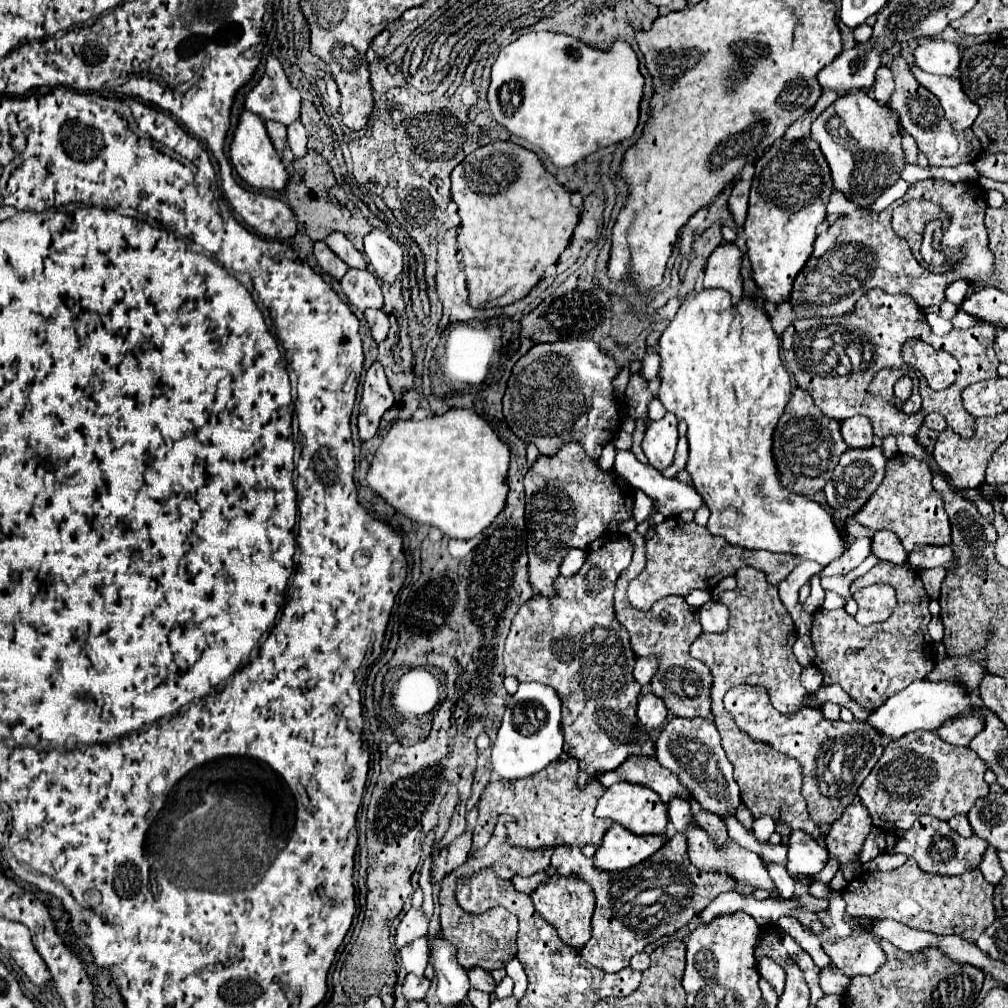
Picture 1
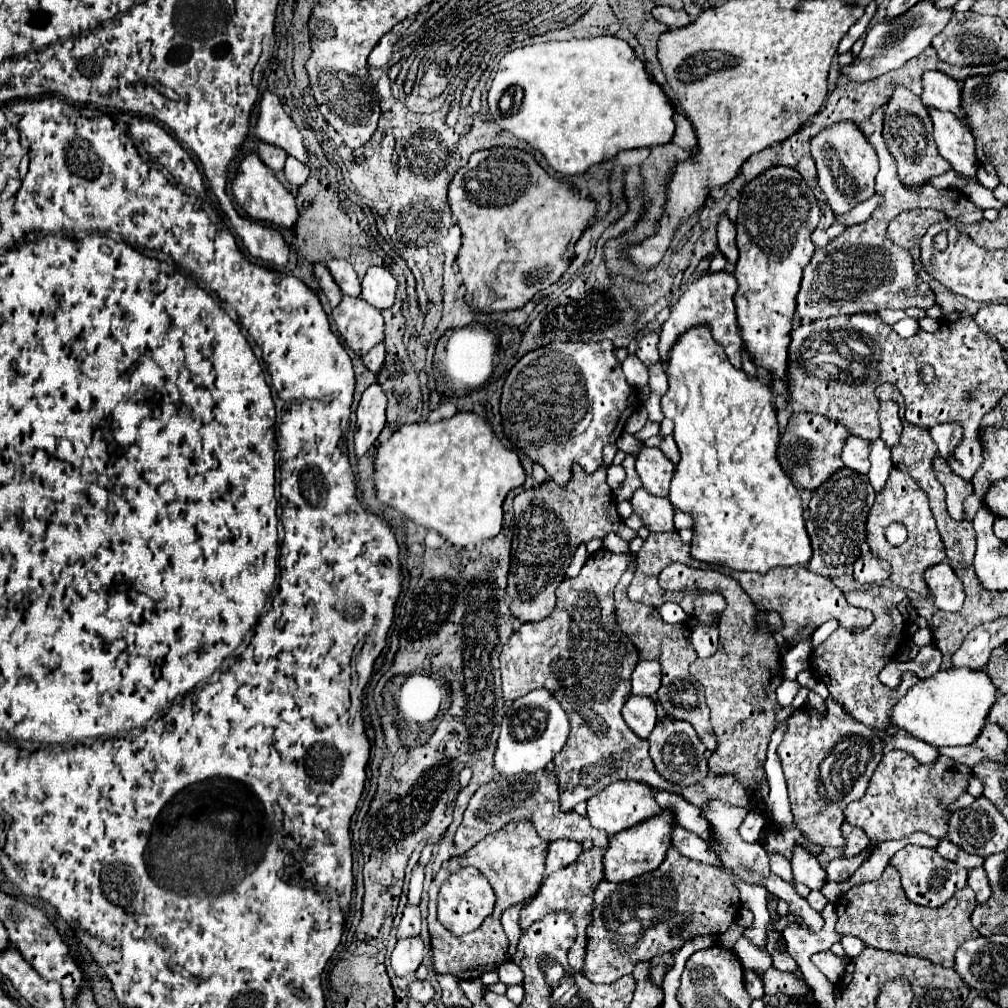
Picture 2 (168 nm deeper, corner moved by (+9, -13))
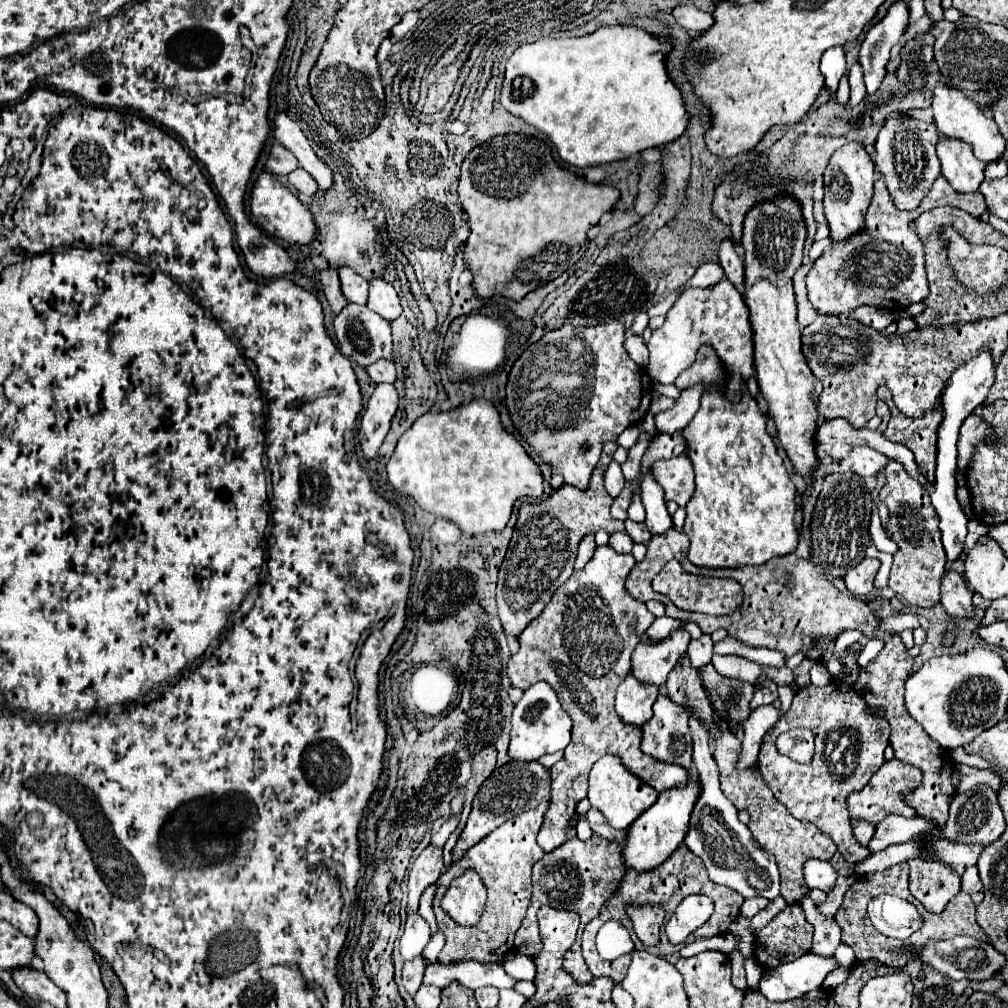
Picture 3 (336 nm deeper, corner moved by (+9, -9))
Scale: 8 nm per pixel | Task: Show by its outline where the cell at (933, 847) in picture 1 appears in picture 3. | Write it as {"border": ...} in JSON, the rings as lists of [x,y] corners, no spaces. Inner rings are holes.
{"border":[[[911,859],[909,861],[911,873],[909,873],[909,891],[911,895],[931,913],[941,913],[951,897],[955,897],[961,891],[961,875],[955,873],[949,865],[937,863],[937,861],[925,861],[925,859]]]}

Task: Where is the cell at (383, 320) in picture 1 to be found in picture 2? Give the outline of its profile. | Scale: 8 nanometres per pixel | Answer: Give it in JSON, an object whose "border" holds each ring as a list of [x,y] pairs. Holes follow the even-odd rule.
{"border":[[[379,345],[379,347],[373,347],[365,357],[363,357],[363,363],[365,363],[365,367],[371,371],[371,373],[379,373],[381,371],[381,367],[383,367],[383,361],[385,361],[385,349],[383,349],[383,345]]]}

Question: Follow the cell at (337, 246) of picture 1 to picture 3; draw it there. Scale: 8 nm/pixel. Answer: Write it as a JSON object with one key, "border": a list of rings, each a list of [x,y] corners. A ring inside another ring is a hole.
{"border":[[[339,267],[339,281],[341,291],[347,301],[351,303],[367,303],[367,281],[359,277],[351,267]]]}

